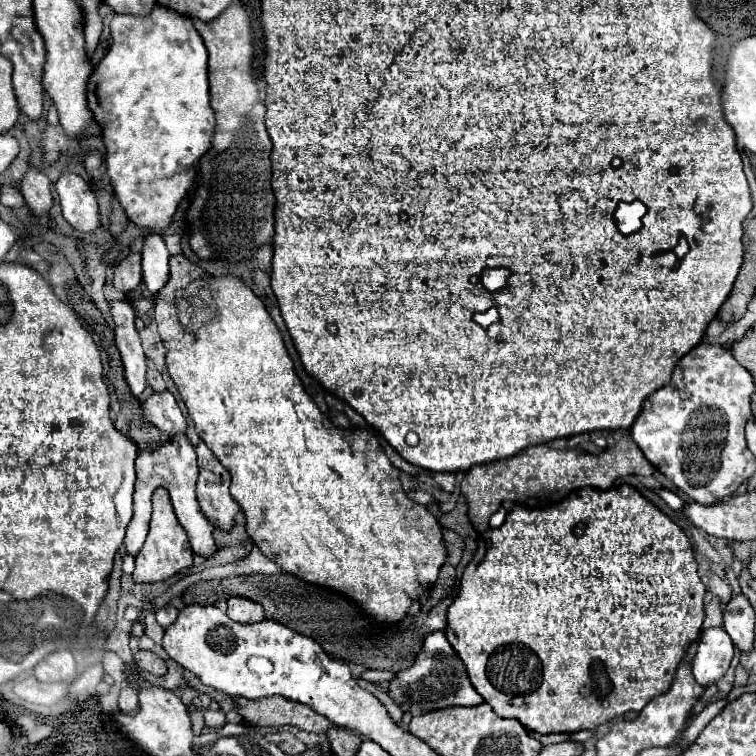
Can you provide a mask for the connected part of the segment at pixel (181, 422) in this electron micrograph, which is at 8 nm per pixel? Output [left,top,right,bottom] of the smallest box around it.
[143,390,185,434]

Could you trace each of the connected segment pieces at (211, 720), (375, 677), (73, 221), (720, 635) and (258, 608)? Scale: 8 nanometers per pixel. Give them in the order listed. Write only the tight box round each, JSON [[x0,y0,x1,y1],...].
[[205,710,225,728],[361,670,395,684],[55,174,101,232],[693,628,735,684],[227,596,265,624]]

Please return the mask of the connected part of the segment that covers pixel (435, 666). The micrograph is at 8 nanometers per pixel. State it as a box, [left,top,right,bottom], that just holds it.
[389,632,483,716]

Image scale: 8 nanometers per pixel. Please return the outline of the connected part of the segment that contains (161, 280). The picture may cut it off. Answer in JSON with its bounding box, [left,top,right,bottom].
[143,234,169,294]

